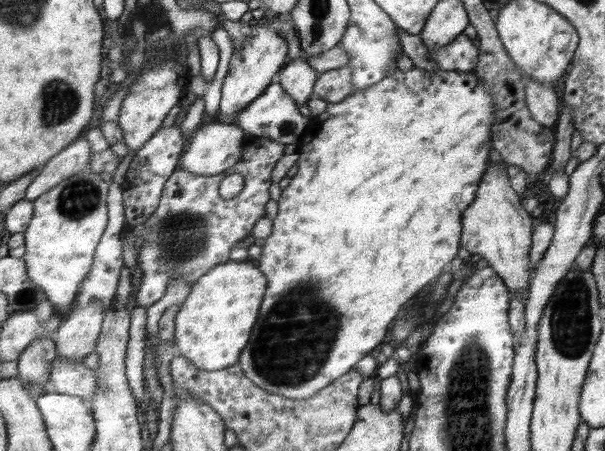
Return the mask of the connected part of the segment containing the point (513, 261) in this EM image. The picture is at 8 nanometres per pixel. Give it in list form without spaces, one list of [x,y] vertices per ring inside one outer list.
[[[490,162],[490,167],[486,169],[486,173],[482,176],[482,185],[478,185],[474,203],[470,204],[470,209],[466,211],[466,217],[462,217],[462,238],[461,247],[470,252],[471,255],[477,254],[482,256],[488,262],[488,267],[496,269],[502,279],[505,279],[506,285],[509,287],[510,296],[522,295],[523,301],[526,303],[528,290],[528,251],[533,241],[532,237],[532,217],[528,211],[522,209],[520,205],[520,197],[516,195],[516,191],[510,187],[508,177],[506,177],[506,169],[502,163]]]

